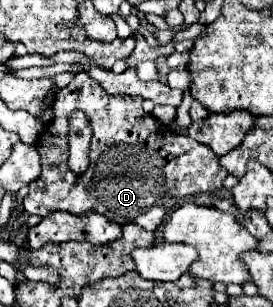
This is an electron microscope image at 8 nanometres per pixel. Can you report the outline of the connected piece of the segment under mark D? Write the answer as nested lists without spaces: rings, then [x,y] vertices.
[[[84,72],[76,74],[74,80],[56,94],[56,98],[58,98],[58,96],[80,96],[80,110],[84,110],[84,112],[88,114],[90,122],[92,122],[94,136],[92,136],[92,144],[90,144],[90,150],[92,150],[92,152],[90,152],[90,166],[88,166],[88,170],[86,170],[84,174],[76,176],[76,174],[68,168],[68,160],[66,160],[66,158],[68,158],[68,136],[66,136],[66,134],[56,134],[56,136],[52,136],[50,132],[42,130],[42,134],[40,134],[38,140],[36,140],[36,148],[38,148],[38,154],[40,154],[40,160],[42,160],[42,172],[40,172],[40,176],[28,186],[28,194],[26,194],[26,198],[22,200],[22,206],[24,206],[24,210],[26,210],[28,214],[46,216],[46,214],[56,212],[56,210],[64,210],[64,212],[72,212],[72,214],[104,212],[104,216],[108,216],[110,220],[116,220],[118,224],[128,224],[128,222],[132,222],[132,224],[138,224],[138,226],[142,226],[142,228],[146,228],[146,230],[154,232],[154,230],[166,220],[166,216],[170,214],[170,210],[176,206],[176,202],[178,202],[180,198],[194,196],[194,194],[198,194],[198,192],[212,192],[212,190],[222,188],[222,182],[224,182],[224,178],[228,176],[228,172],[224,172],[224,168],[220,168],[218,156],[216,156],[208,146],[196,144],[196,140],[192,140],[192,138],[188,138],[188,136],[180,136],[180,134],[176,134],[176,132],[172,134],[170,126],[158,122],[154,116],[148,116],[148,114],[142,110],[142,102],[144,102],[144,100],[140,100],[140,96],[108,96],[108,94],[104,92],[104,88],[102,88],[100,84],[96,84],[96,80],[92,80],[92,78],[90,78],[88,74],[84,74]]]

